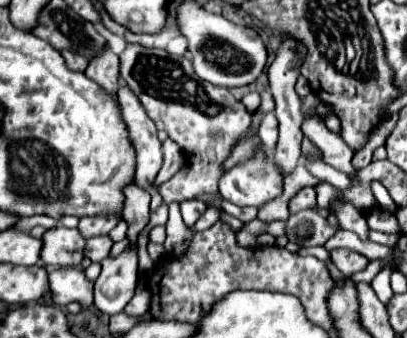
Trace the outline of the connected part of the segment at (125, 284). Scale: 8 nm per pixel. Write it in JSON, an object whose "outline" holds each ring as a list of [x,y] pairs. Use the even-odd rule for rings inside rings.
{"outline":[[[137,248],[121,252],[117,258],[105,258],[103,270],[95,280],[95,306],[103,314],[119,314],[133,298],[137,286]]]}

